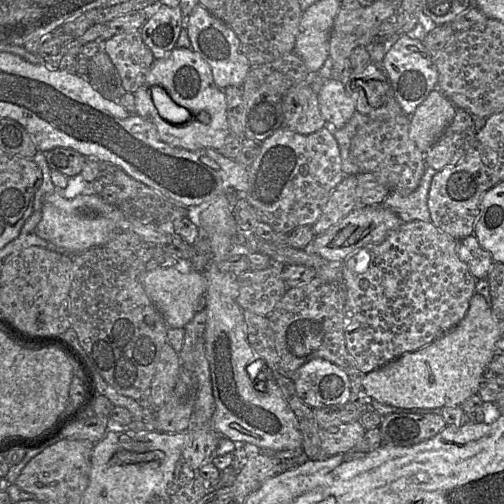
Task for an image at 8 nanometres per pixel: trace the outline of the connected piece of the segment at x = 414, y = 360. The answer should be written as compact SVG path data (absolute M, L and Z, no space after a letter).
M474 293L464 318L450 331L430 344L404 353L397 359L362 375L363 390L375 401L401 408L442 408L459 406L473 394L477 394L483 372L495 355L495 344L500 339L499 326L485 298Z

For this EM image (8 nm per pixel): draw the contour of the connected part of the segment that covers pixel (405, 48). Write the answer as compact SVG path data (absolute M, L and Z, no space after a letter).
M402 34L388 49L382 62L403 114L411 116L428 94L437 88L438 72L423 42Z

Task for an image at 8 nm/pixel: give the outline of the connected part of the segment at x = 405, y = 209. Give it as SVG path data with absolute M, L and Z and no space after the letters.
M426 166L418 187L408 195L402 195L391 190L382 205L395 212L401 221L414 220L430 221L430 213L427 206L428 193L436 170Z

